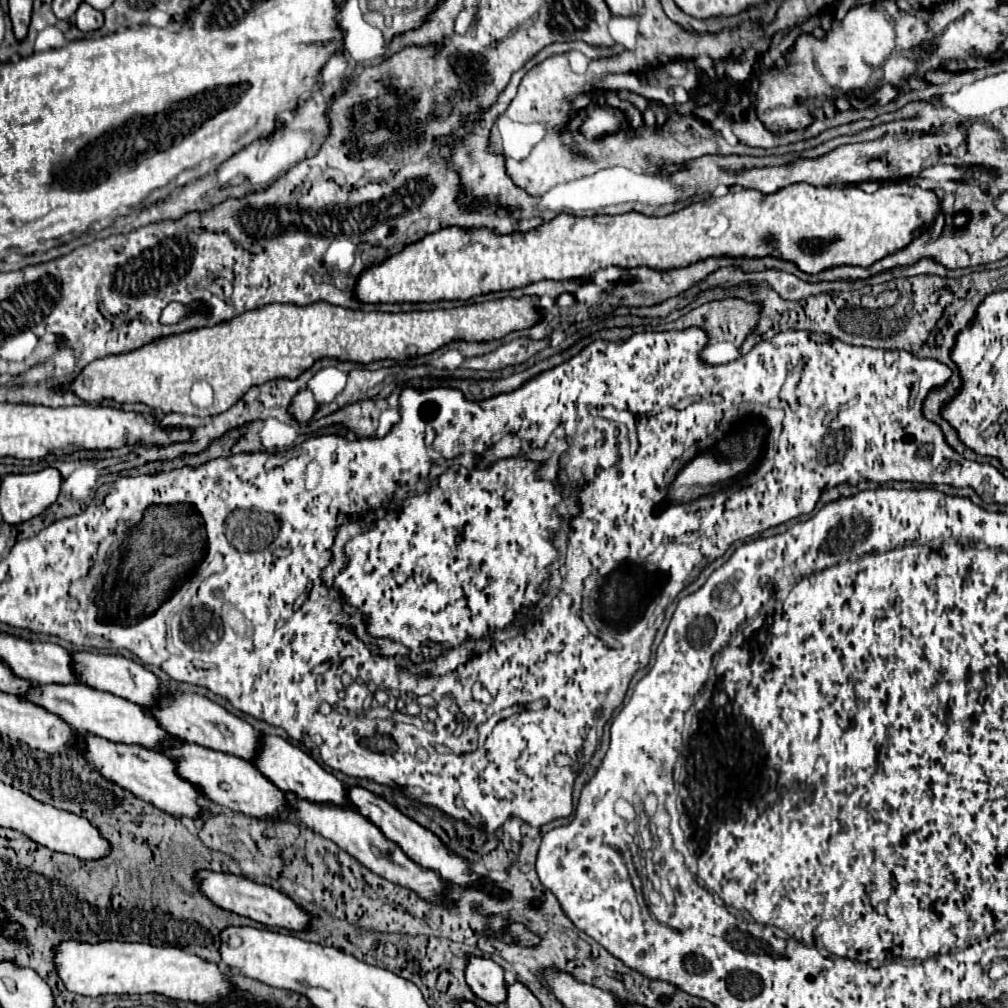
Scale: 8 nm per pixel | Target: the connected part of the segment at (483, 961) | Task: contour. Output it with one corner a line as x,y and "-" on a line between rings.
467,956
465,978
475,996
491,1002
501,1004
505,1002
505,978
503,968
489,958
483,956

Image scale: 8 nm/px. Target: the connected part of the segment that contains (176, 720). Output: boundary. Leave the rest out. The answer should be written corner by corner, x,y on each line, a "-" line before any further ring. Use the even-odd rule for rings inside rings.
173,692
171,696
161,700
159,708
153,708
151,712
169,734
173,734
185,742
193,742
193,744
199,744
199,746
205,746
205,748
211,748
217,752
225,752
225,754
231,754
231,756
237,756
237,758
243,758
249,762
257,758
257,752
261,748
263,732
255,730
247,720
231,714
223,706
219,706
199,694

